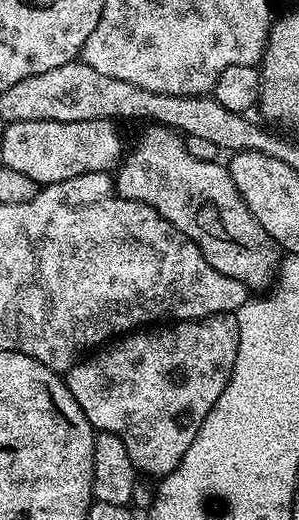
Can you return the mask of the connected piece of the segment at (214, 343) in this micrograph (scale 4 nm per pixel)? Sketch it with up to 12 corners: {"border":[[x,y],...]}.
{"border":[[232,313],[101,346],[66,372],[137,472],[186,457],[238,353]]}

